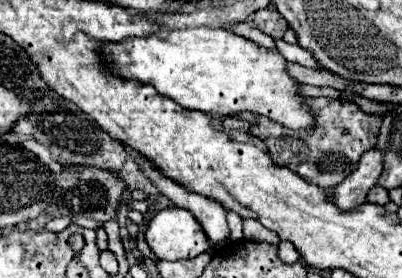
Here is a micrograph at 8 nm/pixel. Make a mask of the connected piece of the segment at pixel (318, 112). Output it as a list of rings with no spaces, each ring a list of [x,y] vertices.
[[[305,98],[309,112],[315,118],[315,124],[311,128],[303,130],[289,130],[283,124],[269,120],[267,116],[241,112],[235,114],[235,118],[249,122],[249,132],[257,138],[261,138],[271,154],[273,164],[285,166],[293,172],[299,170],[301,164],[315,164],[319,170],[319,176],[307,178],[307,182],[313,182],[321,188],[331,188],[339,184],[343,178],[347,178],[359,164],[361,156],[375,146],[375,136],[379,134],[379,114],[367,114],[363,112],[355,102],[349,100],[333,100],[333,98]]]

